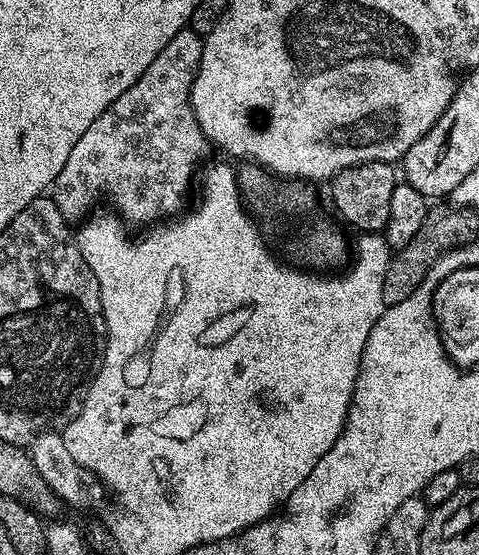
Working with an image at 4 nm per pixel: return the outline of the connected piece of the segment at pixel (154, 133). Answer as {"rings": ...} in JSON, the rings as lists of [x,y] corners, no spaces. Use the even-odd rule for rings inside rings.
{"rings":[[[191,28],[182,29],[180,33],[173,35],[161,55],[157,55],[157,59],[153,59],[153,63],[145,67],[137,83],[133,83],[133,87],[129,87],[125,95],[105,107],[105,111],[101,111],[101,115],[93,119],[89,131],[85,131],[85,135],[81,135],[81,139],[73,143],[73,151],[69,151],[65,167],[61,167],[61,175],[57,175],[49,190],[51,200],[57,203],[57,211],[61,211],[68,223],[82,222],[92,212],[91,204],[102,195],[103,189],[111,193],[112,203],[119,208],[118,216],[132,226],[150,226],[168,215],[178,214],[184,208],[183,200],[187,197],[191,176],[194,175],[195,168],[197,173],[200,168],[199,160],[209,150],[207,136],[201,131],[191,106],[191,88],[202,54],[203,41]]]}

